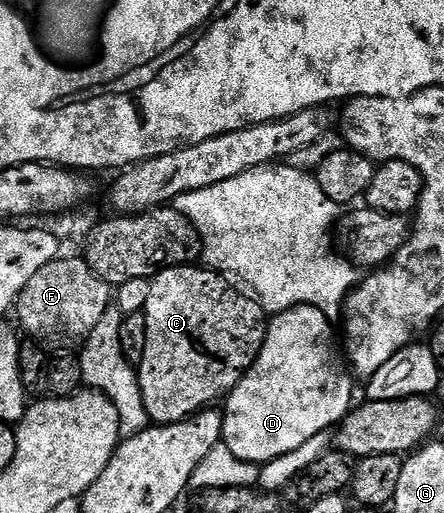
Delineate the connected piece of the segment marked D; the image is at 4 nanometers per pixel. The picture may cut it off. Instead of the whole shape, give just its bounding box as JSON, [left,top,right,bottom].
[222,306,353,464]

